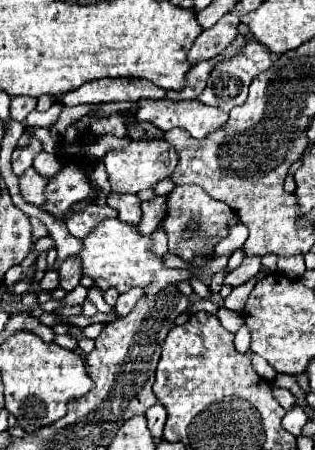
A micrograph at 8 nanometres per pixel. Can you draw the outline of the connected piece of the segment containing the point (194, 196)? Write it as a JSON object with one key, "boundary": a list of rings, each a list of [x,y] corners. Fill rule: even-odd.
{"boundary":[[[198,185],[176,187],[168,195],[168,215],[164,219],[170,253],[178,255],[184,261],[190,261],[196,253],[210,249],[212,245],[216,245],[220,239],[224,239],[228,235],[228,219],[230,217],[236,217],[234,211],[230,211],[230,207],[226,207],[222,201],[214,201],[202,187],[198,187]],[[192,219],[196,219],[200,223],[200,235],[196,235],[194,239],[182,239],[182,231],[186,229],[186,223],[190,223]]]}

